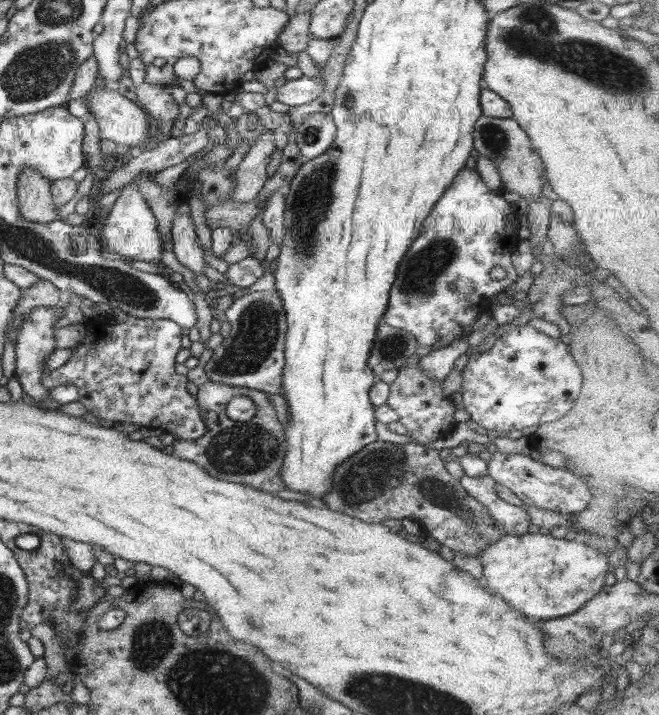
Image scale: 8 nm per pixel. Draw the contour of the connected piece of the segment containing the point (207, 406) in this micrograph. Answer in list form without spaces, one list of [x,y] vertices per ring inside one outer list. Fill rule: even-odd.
[[[206,347],[199,357],[198,366],[186,374],[198,387],[196,399],[207,432],[196,440],[171,440],[174,447],[172,456],[198,464],[204,471],[209,472],[210,476],[220,480],[250,485],[271,493],[286,489],[286,483],[279,474],[280,464],[286,455],[287,442],[284,437],[284,426],[278,421],[274,404],[270,402],[267,393],[259,390],[218,384],[218,381],[212,382],[205,369],[205,364],[212,355],[213,350]],[[234,396],[246,396],[254,401],[256,415],[248,422],[236,422],[226,416],[226,407]]]

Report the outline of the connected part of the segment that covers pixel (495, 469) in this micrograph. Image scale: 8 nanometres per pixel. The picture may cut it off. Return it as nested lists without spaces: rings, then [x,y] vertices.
[[[499,451],[492,454],[488,462],[488,475],[495,482],[510,488],[524,504],[554,510],[562,514],[572,514],[584,510],[592,500],[592,493],[589,484],[586,484],[579,476],[576,476],[565,469],[556,470],[535,461],[531,456],[522,454],[506,455]]]

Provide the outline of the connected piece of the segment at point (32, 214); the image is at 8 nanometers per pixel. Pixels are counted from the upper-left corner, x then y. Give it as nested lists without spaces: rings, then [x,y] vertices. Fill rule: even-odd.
[[[30,167],[20,171],[17,178],[17,205],[24,219],[45,224],[60,218],[50,190],[51,181],[41,172]]]

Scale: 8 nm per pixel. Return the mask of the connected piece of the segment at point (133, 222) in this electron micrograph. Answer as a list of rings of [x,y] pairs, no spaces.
[[[134,181],[126,183],[126,186],[121,190],[118,200],[108,208],[108,216],[106,216],[104,224],[102,223],[102,229],[100,229],[102,231],[100,233],[102,250],[104,252],[118,252],[144,262],[154,262],[163,267],[160,262],[162,243],[152,209],[147,205]]]

